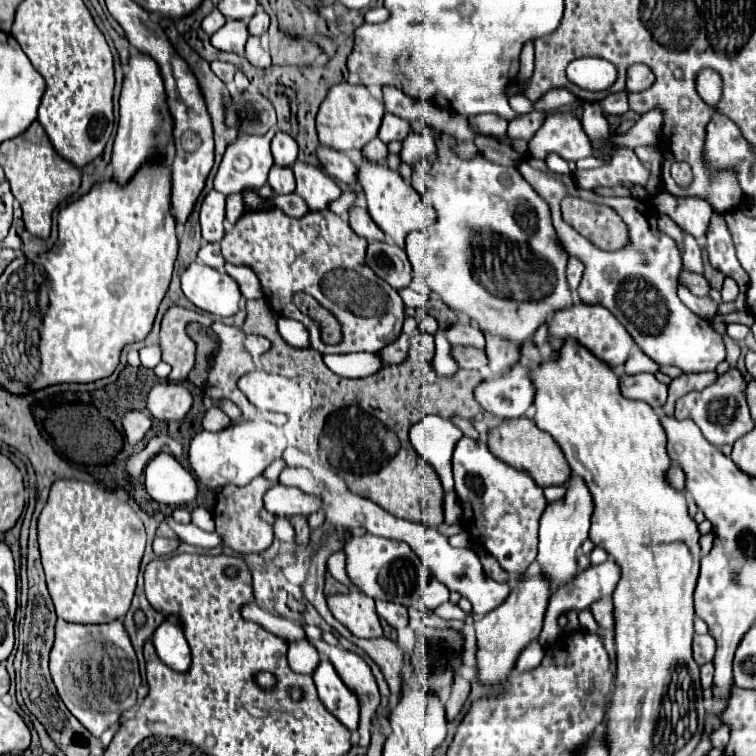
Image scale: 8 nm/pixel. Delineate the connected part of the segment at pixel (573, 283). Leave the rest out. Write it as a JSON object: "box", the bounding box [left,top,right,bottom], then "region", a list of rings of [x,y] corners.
{"box":[566,257,584,295],"region":[[[570,257],[570,259],[568,259],[566,277],[568,277],[568,287],[570,287],[570,291],[572,291],[574,295],[576,295],[576,287],[578,287],[578,283],[580,283],[580,279],[582,279],[582,273],[584,273],[584,265],[582,265],[582,261],[576,259],[576,257]]]}

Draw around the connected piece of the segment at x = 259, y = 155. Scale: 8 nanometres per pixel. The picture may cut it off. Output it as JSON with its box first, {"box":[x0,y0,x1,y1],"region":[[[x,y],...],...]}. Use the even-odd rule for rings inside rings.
{"box":[214,131,274,195],"region":[[[270,131],[262,137],[248,135],[246,139],[236,139],[234,143],[230,143],[226,153],[224,153],[224,159],[218,167],[218,173],[214,177],[214,189],[220,191],[222,195],[232,195],[232,193],[240,193],[246,187],[260,189],[262,185],[266,185],[268,171],[274,165],[274,159],[272,159],[272,153],[270,153],[272,137],[274,137],[274,131]]]}

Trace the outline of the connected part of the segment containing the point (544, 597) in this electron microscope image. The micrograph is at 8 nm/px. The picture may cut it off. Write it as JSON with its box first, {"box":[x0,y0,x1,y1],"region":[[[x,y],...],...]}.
{"box":[476,573,550,685],"region":[[[524,573],[512,585],[512,593],[508,601],[504,601],[504,605],[496,607],[492,613],[484,615],[476,623],[476,637],[478,637],[478,651],[476,651],[478,665],[476,667],[478,667],[478,681],[482,685],[498,685],[498,683],[508,681],[522,649],[530,641],[538,639],[542,631],[542,619],[548,607],[548,597],[550,597],[550,589],[548,585],[544,585],[544,581],[540,581],[540,573],[538,575]]]}

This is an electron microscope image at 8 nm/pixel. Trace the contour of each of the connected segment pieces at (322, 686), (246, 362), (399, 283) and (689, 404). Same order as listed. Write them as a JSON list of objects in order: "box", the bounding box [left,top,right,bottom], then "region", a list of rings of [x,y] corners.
[{"box":[314,659,360,743],"region":[[[322,659],[318,669],[314,671],[314,683],[318,689],[318,695],[324,703],[324,707],[342,723],[350,729],[352,733],[352,743],[358,743],[358,717],[360,717],[360,705],[358,697],[340,681],[338,673],[332,669],[332,665]]]},{"box":[206,321,258,421],"region":[[[214,321],[212,331],[218,335],[220,349],[218,349],[218,353],[216,353],[216,357],[214,357],[214,365],[212,365],[210,375],[208,375],[206,391],[210,393],[212,399],[222,399],[222,397],[226,397],[226,399],[234,401],[234,403],[240,407],[240,411],[242,411],[242,417],[240,417],[240,419],[242,419],[242,421],[254,421],[254,419],[258,419],[258,409],[256,409],[254,405],[250,405],[250,401],[244,397],[244,393],[240,393],[240,389],[236,387],[236,383],[238,383],[238,379],[240,379],[242,375],[246,375],[248,371],[254,371],[254,369],[256,369],[254,363],[252,363],[250,353],[248,353],[246,347],[244,347],[246,335],[244,335],[238,327],[234,327],[234,325],[224,325],[224,323],[220,323],[220,321]]]},{"box":[366,241,412,289],"region":[[[372,241],[368,245],[366,265],[372,267],[374,273],[380,275],[394,289],[408,287],[412,281],[412,265],[406,253],[396,245]]]},{"box":[674,367,754,447],"region":[[[732,367],[724,375],[720,375],[710,387],[706,387],[702,391],[692,391],[692,393],[686,393],[684,397],[680,397],[676,401],[674,417],[676,419],[688,417],[688,419],[696,421],[696,425],[700,427],[704,437],[708,441],[712,441],[712,445],[716,445],[716,447],[732,445],[734,441],[738,441],[740,437],[744,437],[746,433],[750,433],[754,429],[754,421],[750,417],[750,407],[748,407],[744,391],[746,391],[744,375],[736,367]]]}]

